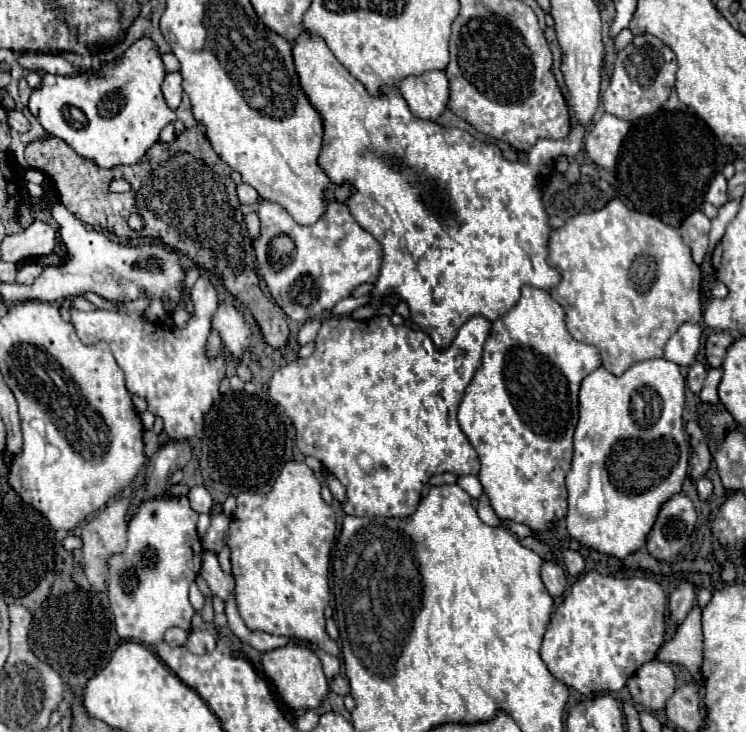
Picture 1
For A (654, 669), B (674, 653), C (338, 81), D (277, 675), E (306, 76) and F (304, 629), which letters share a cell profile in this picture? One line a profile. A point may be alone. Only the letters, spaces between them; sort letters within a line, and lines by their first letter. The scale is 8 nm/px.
A
B
C E
D
F

